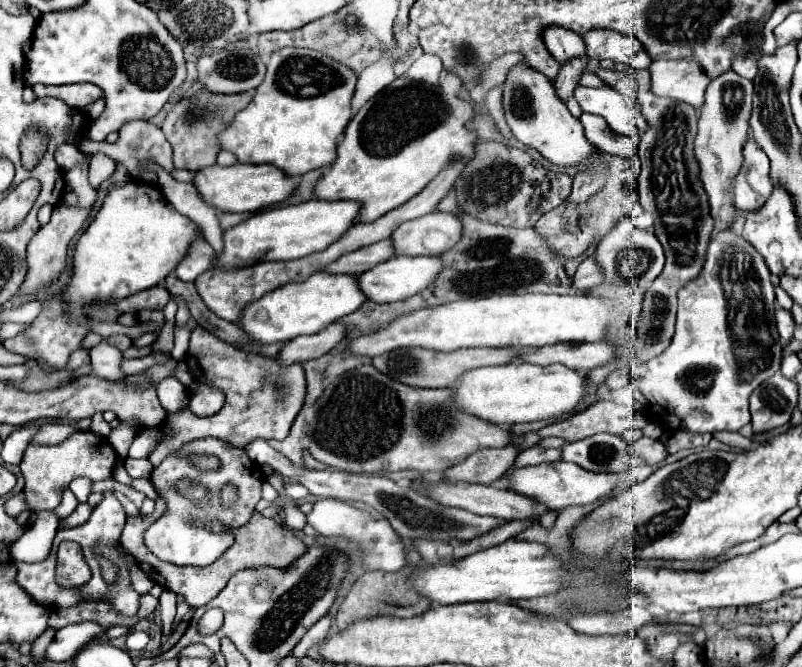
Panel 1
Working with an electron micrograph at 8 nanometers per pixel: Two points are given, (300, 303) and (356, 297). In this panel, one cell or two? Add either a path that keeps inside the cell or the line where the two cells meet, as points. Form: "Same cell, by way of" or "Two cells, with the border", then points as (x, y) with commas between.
Same cell, by way of (328, 304)

